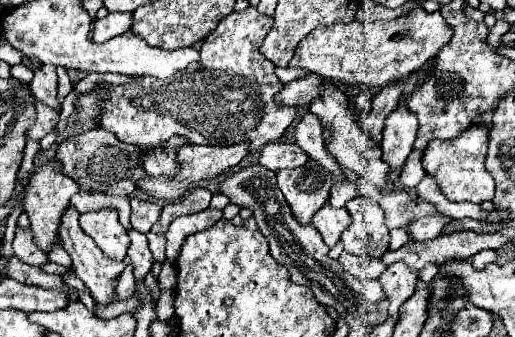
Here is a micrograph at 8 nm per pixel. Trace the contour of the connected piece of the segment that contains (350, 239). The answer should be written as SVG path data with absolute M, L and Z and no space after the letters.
M355 196L345 206L351 214L351 226L343 232L341 242L351 254L363 254L367 246L383 248L383 254L389 246L389 228L385 226L385 214L381 206L365 196Z

